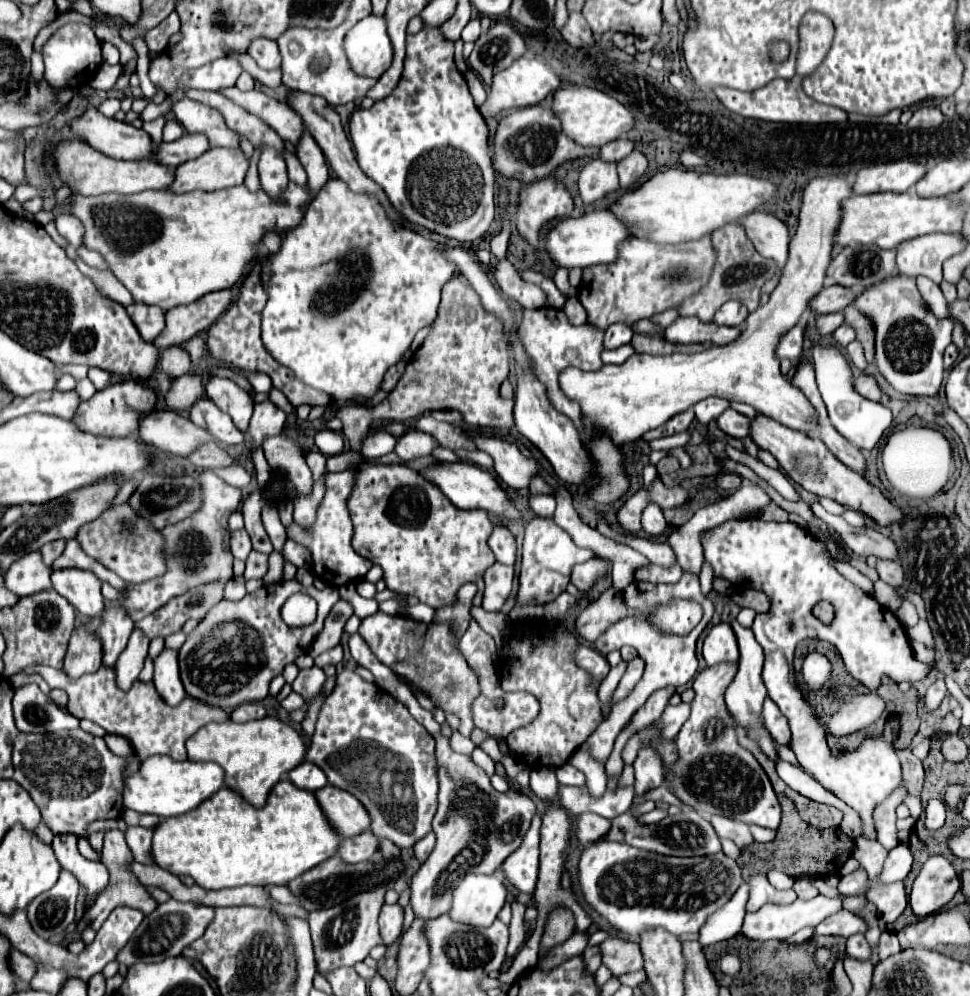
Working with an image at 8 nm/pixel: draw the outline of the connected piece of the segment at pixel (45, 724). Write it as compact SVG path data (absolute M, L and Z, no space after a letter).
M36 684L16 690L14 718L22 732L58 732L78 728L78 718L74 718L66 708L54 704Z

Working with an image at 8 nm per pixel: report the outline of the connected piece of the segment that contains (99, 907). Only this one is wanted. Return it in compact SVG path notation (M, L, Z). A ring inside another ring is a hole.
M106 832L106 838L104 838L104 850L102 850L102 864L108 868L110 872L110 882L106 886L106 890L96 898L94 906L88 910L88 914L84 916L84 920L78 924L78 934L82 932L84 924L90 922L94 930L98 930L104 920L108 918L108 914L116 908L116 906L130 906L130 908L136 908L140 910L142 914L150 914L156 910L158 902L148 894L148 890L140 884L140 880L134 876L134 872L130 870L130 864L134 862L134 856L124 840L124 832Z

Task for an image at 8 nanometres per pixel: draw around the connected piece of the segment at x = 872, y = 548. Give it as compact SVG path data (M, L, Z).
M820 504L814 506L814 514L828 524L830 532L834 532L850 552L864 558L876 556L880 560L898 560L898 546L894 540L880 534L876 528L854 528L842 516L828 514Z

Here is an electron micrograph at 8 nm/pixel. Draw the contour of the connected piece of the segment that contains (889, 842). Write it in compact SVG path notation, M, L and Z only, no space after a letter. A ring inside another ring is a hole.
M898 788L890 798L879 804L873 813L875 828L878 833L878 840L890 851L898 844L896 827L896 807L903 801L907 794L906 789Z

